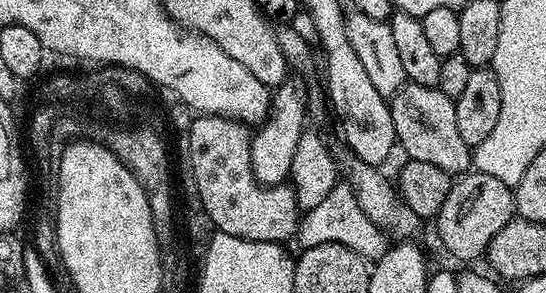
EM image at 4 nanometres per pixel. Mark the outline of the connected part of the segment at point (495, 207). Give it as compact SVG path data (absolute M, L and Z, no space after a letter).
M476 172L460 175L447 192L447 200L443 200L443 208L439 208L435 219L442 248L461 262L473 262L480 254L482 257L503 224L515 217L513 191L514 187L503 184L503 180L495 180L495 176Z

